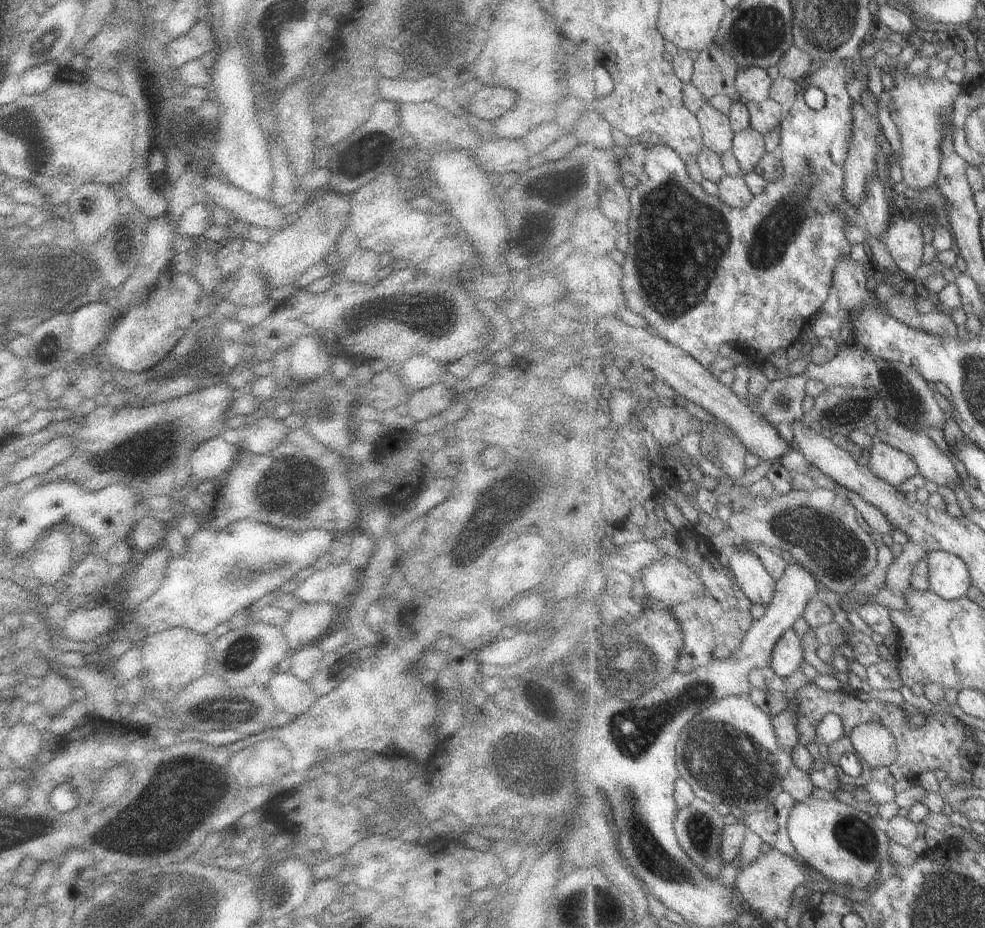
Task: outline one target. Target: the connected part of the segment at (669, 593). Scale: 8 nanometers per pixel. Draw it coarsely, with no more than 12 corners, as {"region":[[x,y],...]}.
{"region":[[678,556],[652,562],[648,603],[667,608],[706,596]]}

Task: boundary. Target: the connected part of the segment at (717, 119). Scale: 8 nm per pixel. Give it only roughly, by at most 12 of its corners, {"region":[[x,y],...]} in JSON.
{"region":[[707,103],[697,116],[705,147],[732,150],[737,133],[729,115]]}

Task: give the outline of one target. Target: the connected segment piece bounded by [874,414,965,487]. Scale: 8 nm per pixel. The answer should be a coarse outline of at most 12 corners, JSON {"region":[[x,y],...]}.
{"region":[[892,416],[877,421],[874,441],[908,452],[938,486],[965,475],[953,454]]}

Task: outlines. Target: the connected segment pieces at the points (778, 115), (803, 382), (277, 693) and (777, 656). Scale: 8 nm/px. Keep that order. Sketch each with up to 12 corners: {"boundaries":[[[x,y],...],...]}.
{"boundaries":[[[773,99],[748,101],[751,127],[778,129],[787,107]],[[808,376],[762,392],[761,416],[788,425],[805,416]],[[277,671],[267,688],[291,718],[318,701],[312,684]],[[790,628],[774,650],[771,668],[783,678],[802,668],[806,652]]]}

